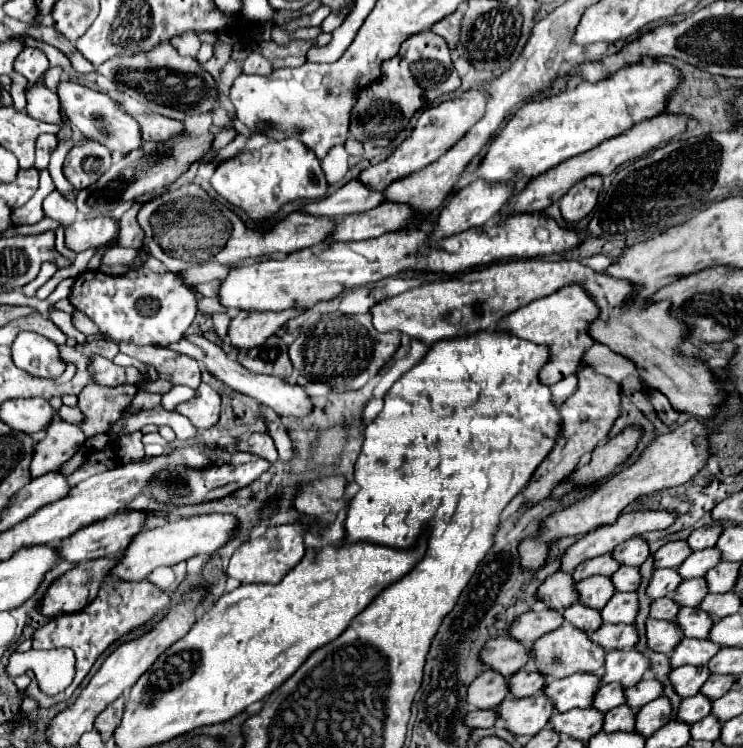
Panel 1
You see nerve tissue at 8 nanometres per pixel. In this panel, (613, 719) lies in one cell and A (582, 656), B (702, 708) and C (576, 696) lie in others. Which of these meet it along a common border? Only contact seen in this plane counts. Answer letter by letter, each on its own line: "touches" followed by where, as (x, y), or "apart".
A: apart
B: apart
C: apart

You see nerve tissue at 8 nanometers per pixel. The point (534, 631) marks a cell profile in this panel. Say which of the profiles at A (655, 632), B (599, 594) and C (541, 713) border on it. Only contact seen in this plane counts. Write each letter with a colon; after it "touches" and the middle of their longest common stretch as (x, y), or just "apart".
A: apart
B: apart
C: apart

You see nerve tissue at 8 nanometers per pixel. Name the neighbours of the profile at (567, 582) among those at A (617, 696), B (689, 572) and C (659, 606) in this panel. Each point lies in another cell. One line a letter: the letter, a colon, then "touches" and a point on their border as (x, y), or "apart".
A: apart
B: apart
C: apart

